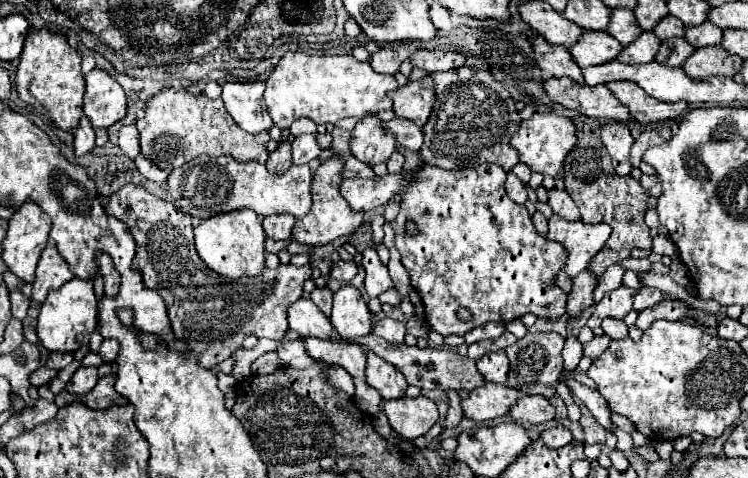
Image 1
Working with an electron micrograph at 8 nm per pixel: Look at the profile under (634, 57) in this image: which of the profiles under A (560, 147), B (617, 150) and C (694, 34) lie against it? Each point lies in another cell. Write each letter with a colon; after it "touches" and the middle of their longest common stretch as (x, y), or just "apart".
A: apart
B: apart
C: apart

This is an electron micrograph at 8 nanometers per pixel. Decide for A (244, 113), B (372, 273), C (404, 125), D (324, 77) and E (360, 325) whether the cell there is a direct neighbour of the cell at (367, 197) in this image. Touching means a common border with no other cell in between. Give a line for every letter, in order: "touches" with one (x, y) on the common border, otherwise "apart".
A: apart
B: apart
C: apart
D: apart
E: apart

